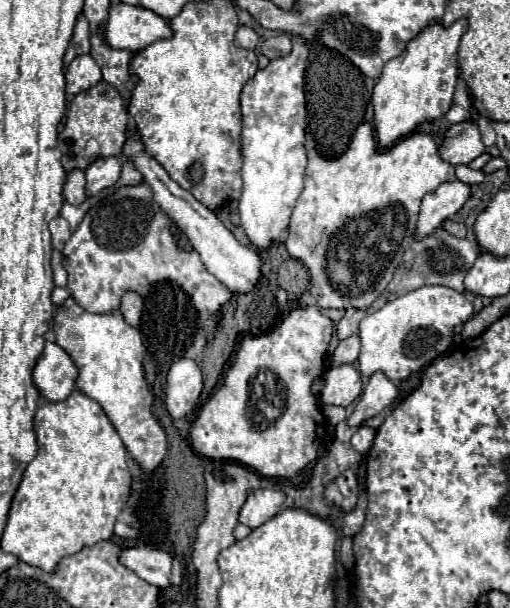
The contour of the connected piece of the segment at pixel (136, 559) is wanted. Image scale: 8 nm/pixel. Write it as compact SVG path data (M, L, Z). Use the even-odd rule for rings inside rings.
M121 548L119 562L133 570L139 578L145 582L157 586L157 588L167 588L169 578L171 578L171 562L173 558L163 552L163 550L153 550L153 548Z

